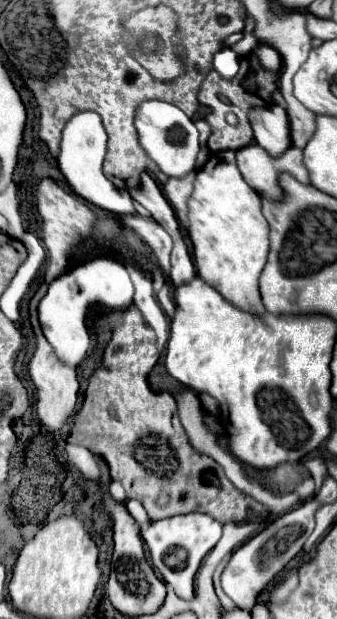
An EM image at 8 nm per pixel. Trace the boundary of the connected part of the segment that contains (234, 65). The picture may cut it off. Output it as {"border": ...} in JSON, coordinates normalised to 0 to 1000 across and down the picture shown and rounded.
{"border":[[[662,79],[638,89],[632,95],[632,108],[650,115],[650,121],[662,121],[668,128],[685,128],[703,115],[709,115],[709,95],[703,86],[691,79]]]}

